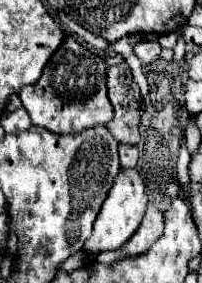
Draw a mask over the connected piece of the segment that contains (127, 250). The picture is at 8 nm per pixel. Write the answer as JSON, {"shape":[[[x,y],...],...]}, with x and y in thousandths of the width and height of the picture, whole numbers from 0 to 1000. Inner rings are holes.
{"shape":[[[733,731],[673,830],[653,830],[653,845],[634,845],[634,859],[614,859],[614,873],[594,873],[594,880],[515,887],[515,894],[475,901],[465,922],[505,929],[505,936],[554,936],[554,929],[653,908],[653,901],[713,901],[713,887],[733,887],[733,873],[752,873],[752,859],[772,859],[772,845],[792,845],[802,816],[812,816],[802,746],[782,746],[772,731]]]}

